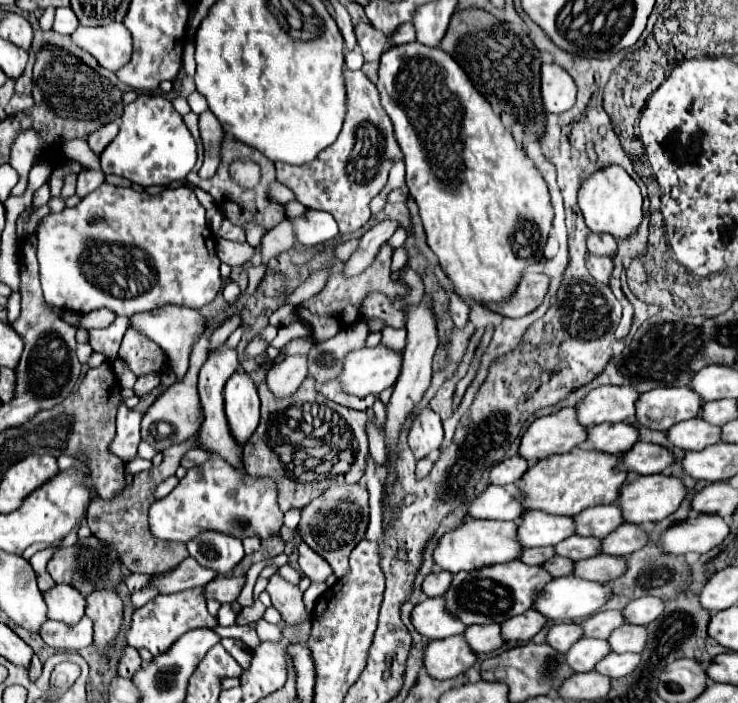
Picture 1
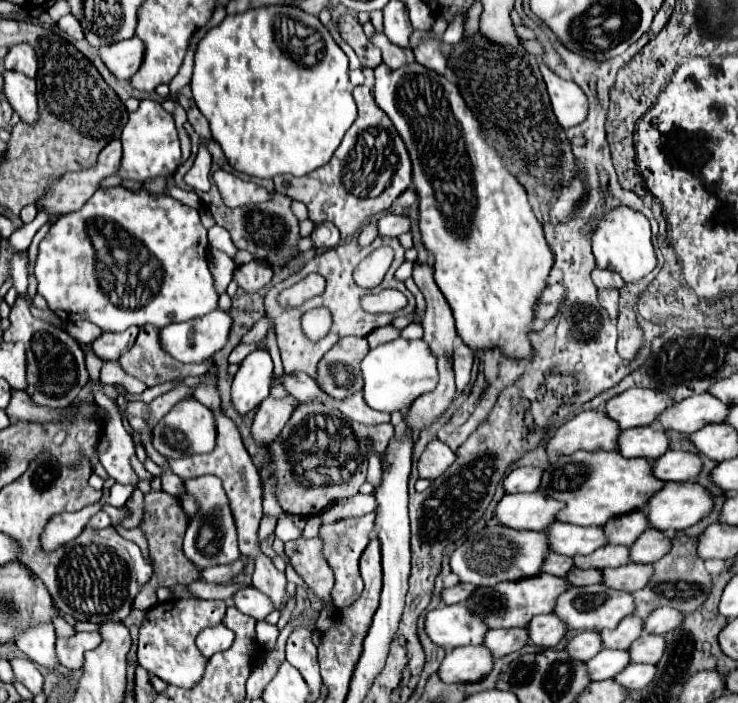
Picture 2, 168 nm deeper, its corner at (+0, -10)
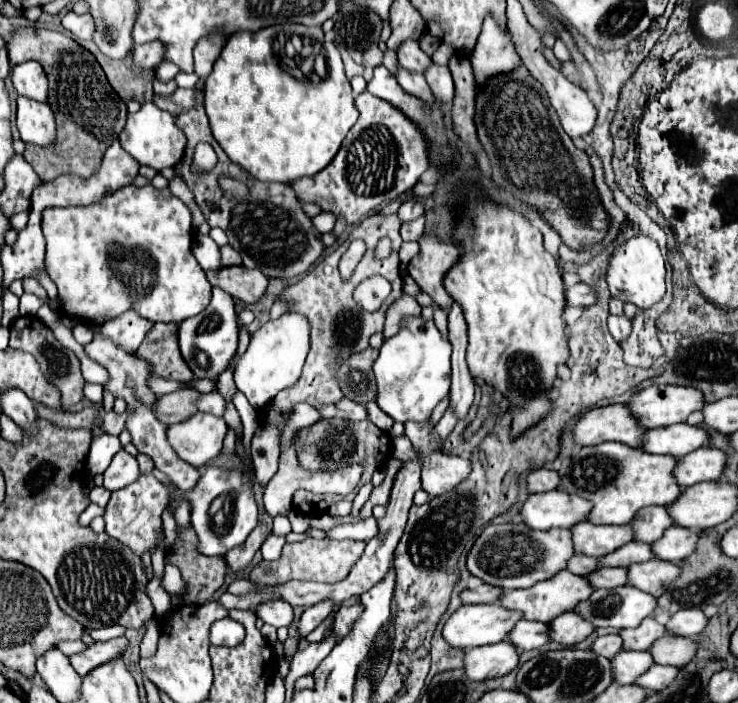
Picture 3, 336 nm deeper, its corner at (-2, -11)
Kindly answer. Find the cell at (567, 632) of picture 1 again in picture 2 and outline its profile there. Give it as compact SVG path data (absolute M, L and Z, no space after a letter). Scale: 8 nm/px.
M581 632L575 638L571 638L571 642L567 644L567 650L569 654L573 654L573 658L587 662L589 658L593 658L603 650L603 642L597 632Z

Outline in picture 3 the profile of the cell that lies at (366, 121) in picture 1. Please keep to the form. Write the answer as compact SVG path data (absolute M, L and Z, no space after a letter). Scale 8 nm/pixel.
M369 91L355 97L359 121L347 133L335 159L317 175L295 179L291 183L301 203L315 203L321 211L343 217L347 227L359 223L381 203L395 201L415 187L427 171L427 143L421 131L399 113L391 103L373 97Z

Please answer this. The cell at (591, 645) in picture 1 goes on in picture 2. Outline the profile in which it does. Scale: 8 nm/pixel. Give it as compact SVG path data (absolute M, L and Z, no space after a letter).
M601 650L601 654L597 654L597 658L591 658L587 666L591 680L609 680L623 672L629 662L631 658L625 650Z

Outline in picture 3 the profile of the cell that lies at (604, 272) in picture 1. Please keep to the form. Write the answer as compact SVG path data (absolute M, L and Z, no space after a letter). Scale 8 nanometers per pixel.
M611 315L609 319L607 319L607 323L609 323L609 331L611 331L611 335L615 337L615 341L623 341L623 339L627 339L627 335L629 335L629 331L631 331L631 321L629 321L629 317L625 317L625 315Z

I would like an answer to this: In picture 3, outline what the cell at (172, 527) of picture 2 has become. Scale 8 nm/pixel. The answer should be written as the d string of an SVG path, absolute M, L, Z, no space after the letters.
M191 527L179 529L171 547L165 551L165 561L179 567L187 581L187 605L203 605L223 585L225 561L223 557L207 557L197 549L197 535Z

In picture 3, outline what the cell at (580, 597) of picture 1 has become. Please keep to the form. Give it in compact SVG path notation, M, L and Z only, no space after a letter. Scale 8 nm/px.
M631 585L609 589L595 589L591 597L579 607L577 615L583 615L593 627L637 627L655 609L655 597L639 591Z

